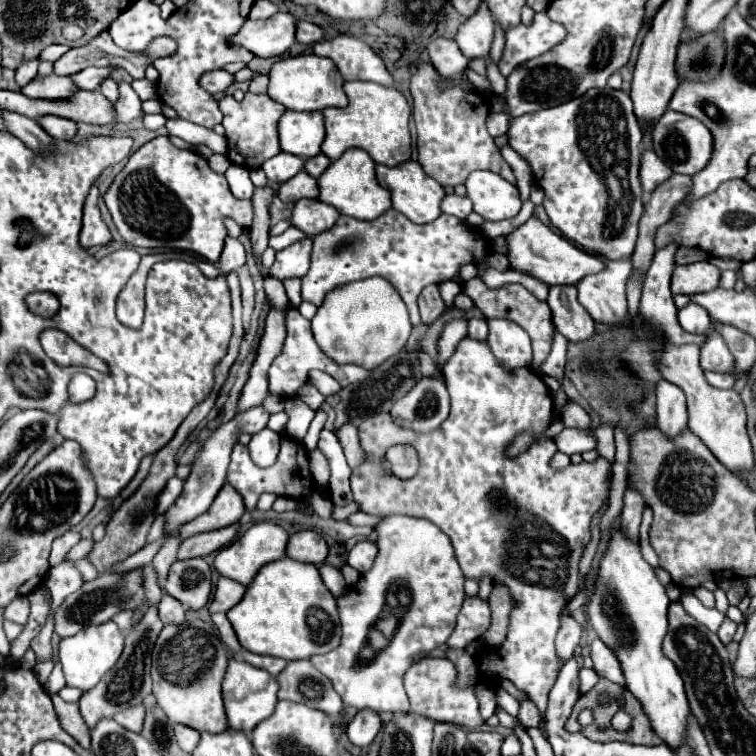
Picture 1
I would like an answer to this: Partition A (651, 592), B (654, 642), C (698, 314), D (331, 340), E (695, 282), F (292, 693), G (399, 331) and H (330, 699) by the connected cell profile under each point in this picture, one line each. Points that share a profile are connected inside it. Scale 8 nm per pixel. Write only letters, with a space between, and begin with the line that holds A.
A B
C
D G
E
F H

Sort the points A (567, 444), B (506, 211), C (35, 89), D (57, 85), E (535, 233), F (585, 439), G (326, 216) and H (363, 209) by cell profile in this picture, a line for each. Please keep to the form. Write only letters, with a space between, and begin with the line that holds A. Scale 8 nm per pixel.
A F
B
C D
E
G
H

